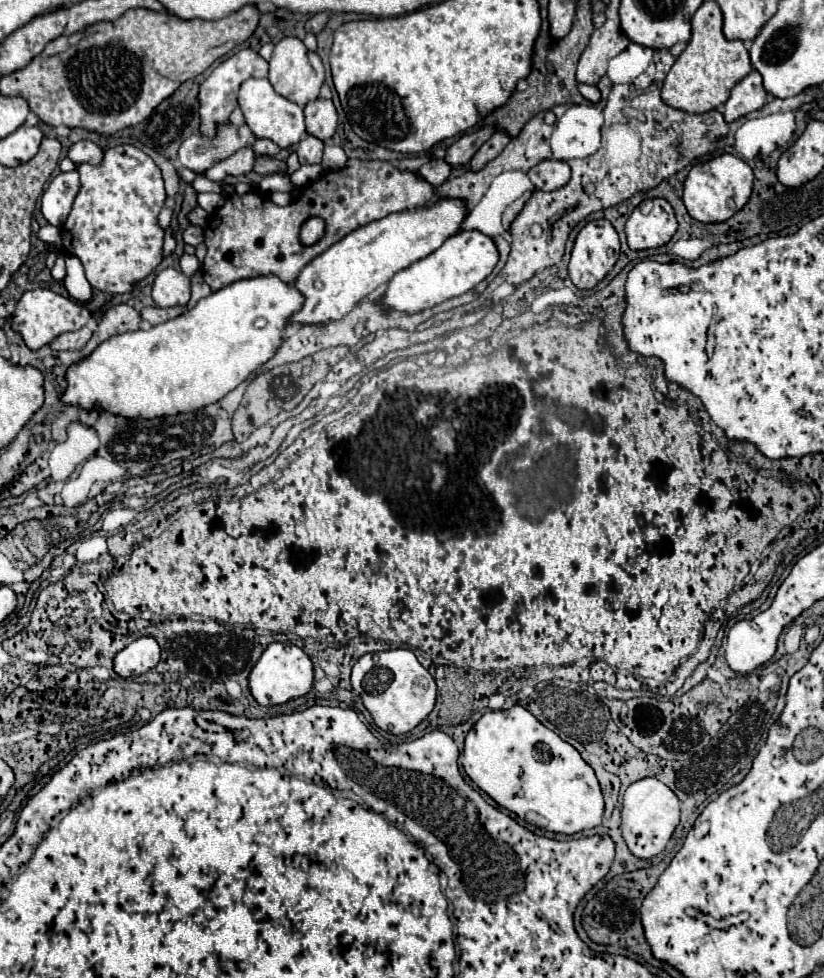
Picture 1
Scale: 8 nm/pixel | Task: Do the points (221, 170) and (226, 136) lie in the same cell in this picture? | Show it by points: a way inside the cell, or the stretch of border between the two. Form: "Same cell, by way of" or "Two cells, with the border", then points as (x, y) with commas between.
Two cells, with the border (205, 172), (218, 164), (218, 162), (227, 160), (238, 150), (248, 146), (254, 149), (256, 156)

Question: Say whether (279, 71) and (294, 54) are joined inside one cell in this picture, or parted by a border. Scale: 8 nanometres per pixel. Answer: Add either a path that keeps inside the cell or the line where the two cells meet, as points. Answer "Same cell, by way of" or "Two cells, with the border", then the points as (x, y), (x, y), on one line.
Same cell, by way of (279, 66)

